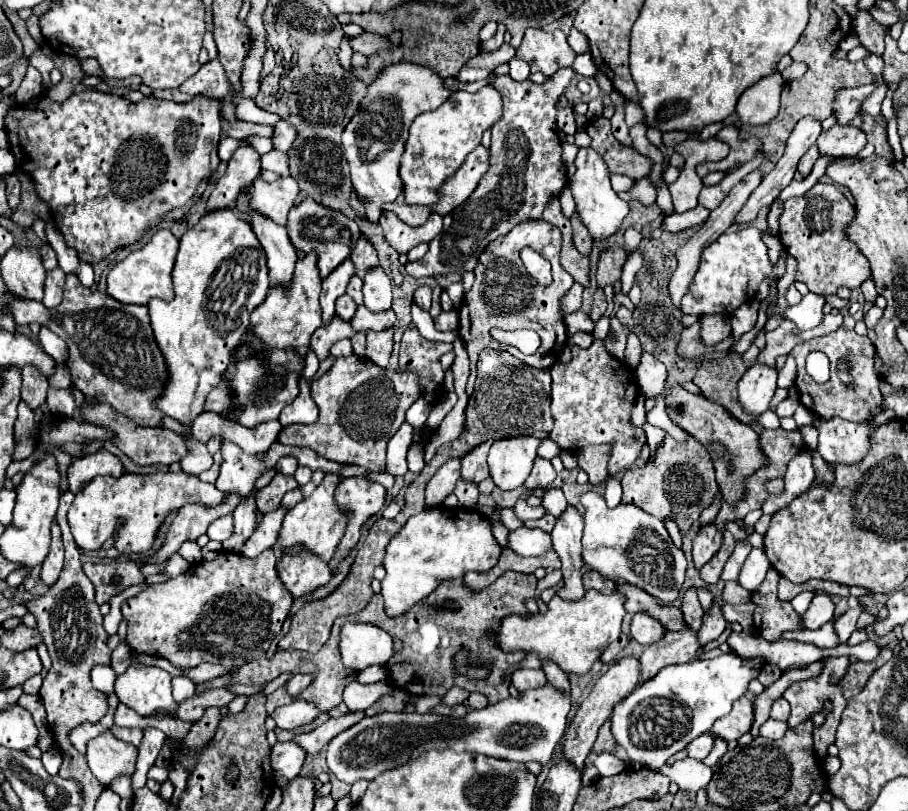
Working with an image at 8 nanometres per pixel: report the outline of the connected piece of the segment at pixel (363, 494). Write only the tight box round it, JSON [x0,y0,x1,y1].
[330,476,386,572]

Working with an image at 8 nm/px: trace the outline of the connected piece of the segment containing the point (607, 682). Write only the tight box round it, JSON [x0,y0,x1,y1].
[564,656,642,768]

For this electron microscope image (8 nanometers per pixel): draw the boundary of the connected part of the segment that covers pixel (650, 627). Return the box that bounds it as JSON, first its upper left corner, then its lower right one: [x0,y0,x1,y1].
[630,612,666,644]

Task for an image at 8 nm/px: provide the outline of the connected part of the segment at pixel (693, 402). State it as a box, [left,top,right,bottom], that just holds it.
[668,386,764,504]

